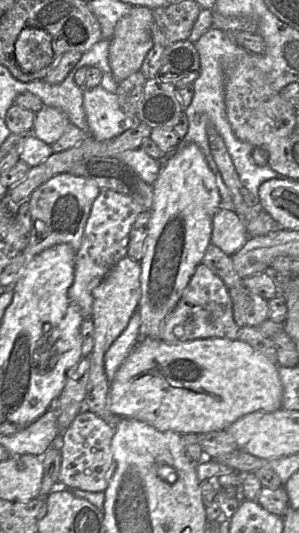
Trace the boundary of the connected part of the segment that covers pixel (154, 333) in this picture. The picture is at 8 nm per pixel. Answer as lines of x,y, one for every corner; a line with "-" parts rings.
189,143
169,155
153,186
148,235
140,260
140,339
159,338
161,323
174,309
211,243
213,218
222,202
216,178
200,148

